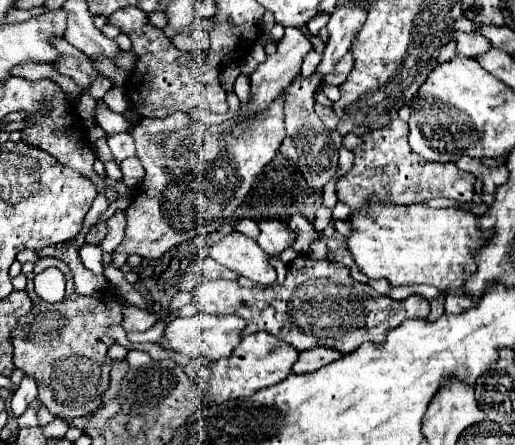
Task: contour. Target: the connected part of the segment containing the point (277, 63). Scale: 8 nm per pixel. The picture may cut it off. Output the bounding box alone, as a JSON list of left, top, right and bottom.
[241,28,311,115]

